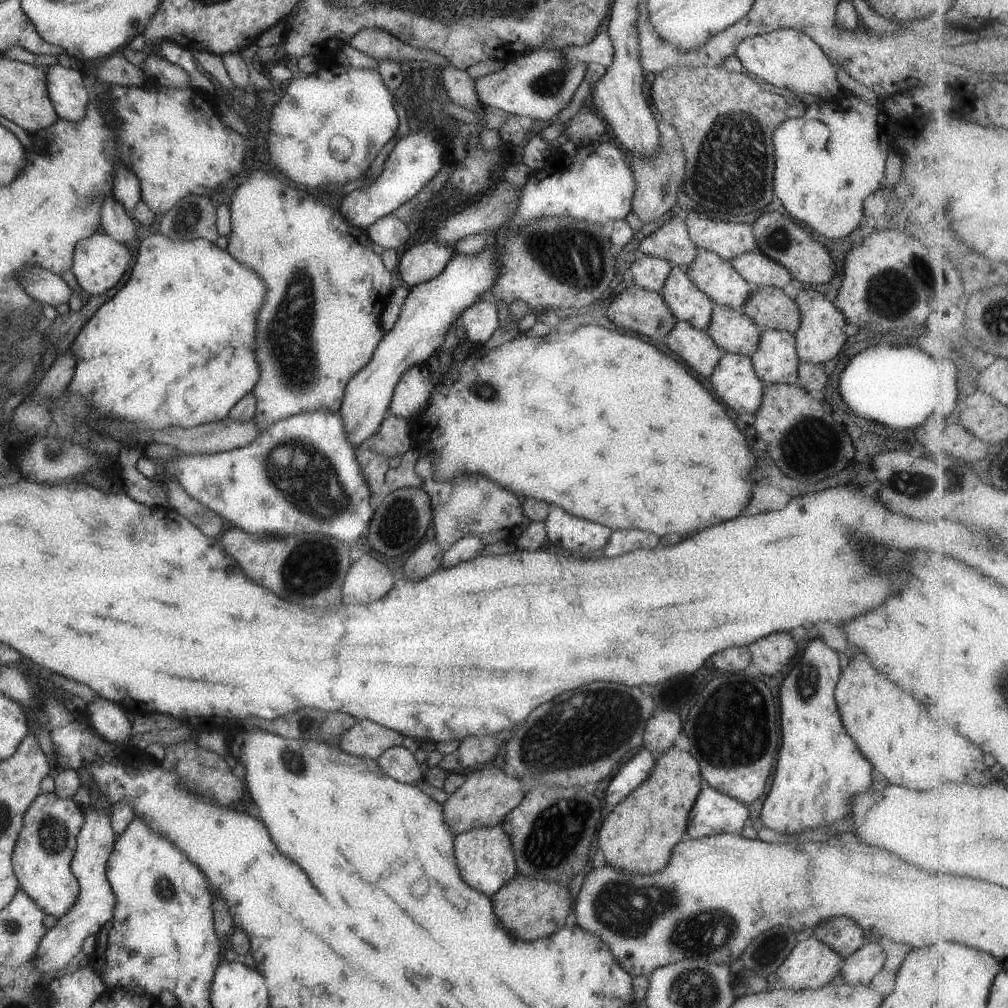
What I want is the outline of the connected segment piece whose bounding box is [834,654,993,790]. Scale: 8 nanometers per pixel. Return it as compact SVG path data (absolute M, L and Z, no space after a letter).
M857 654L840 672L834 699L843 728L887 782L915 790L927 790L937 784L945 786L947 782L969 782L975 786L991 784L993 774L983 762L981 748L951 726L931 722L925 708L913 696L901 692L901 688L875 672L867 656Z

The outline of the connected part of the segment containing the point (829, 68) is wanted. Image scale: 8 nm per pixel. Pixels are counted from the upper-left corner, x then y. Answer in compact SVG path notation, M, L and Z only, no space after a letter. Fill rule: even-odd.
M777 29L744 38L737 44L734 56L739 59L742 72L789 92L821 96L825 100L846 97L835 79L835 68L825 53L806 34L793 29Z

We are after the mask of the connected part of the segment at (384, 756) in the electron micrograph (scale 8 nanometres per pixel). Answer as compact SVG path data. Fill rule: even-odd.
M391 747L376 758L382 773L399 782L413 784L421 778L422 768L415 761L413 753L404 747Z

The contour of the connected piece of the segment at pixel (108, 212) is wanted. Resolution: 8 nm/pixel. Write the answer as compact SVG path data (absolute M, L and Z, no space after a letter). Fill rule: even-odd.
M111 195L105 197L101 203L100 225L105 234L113 237L115 242L127 246L135 238L135 226L133 226L131 216Z

